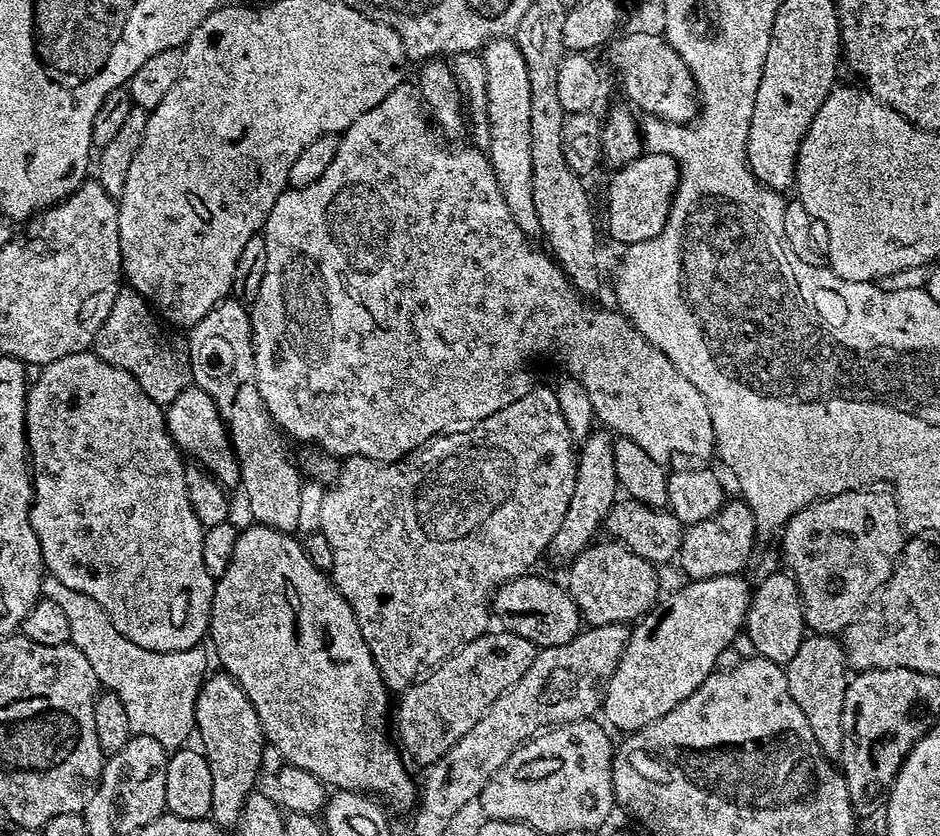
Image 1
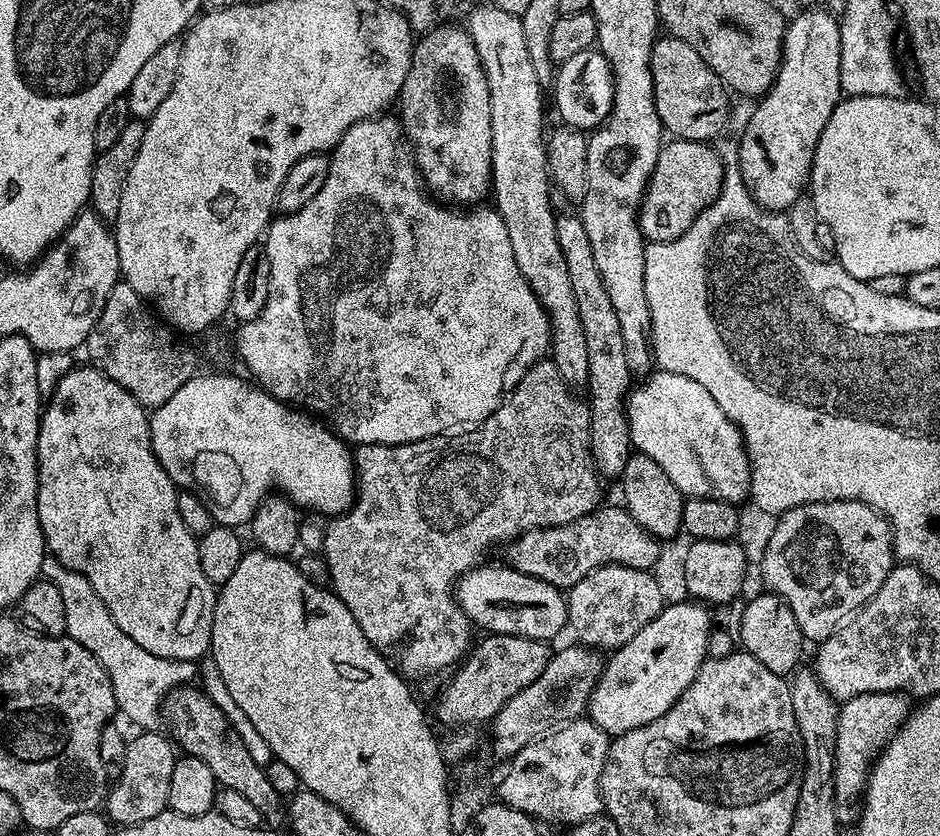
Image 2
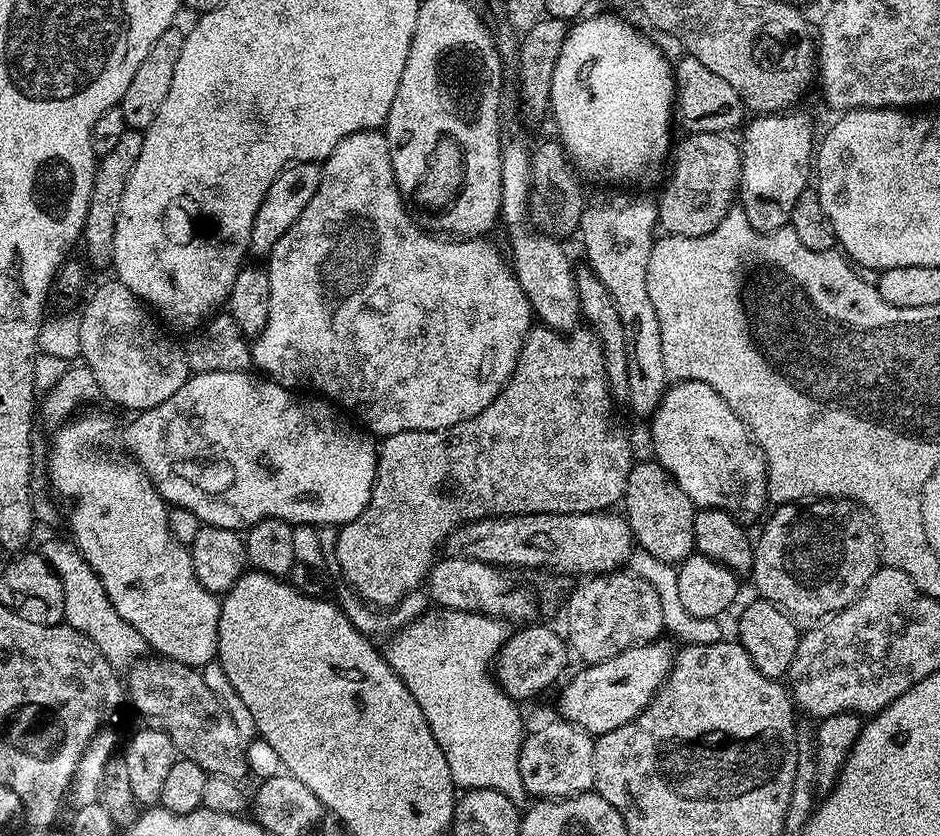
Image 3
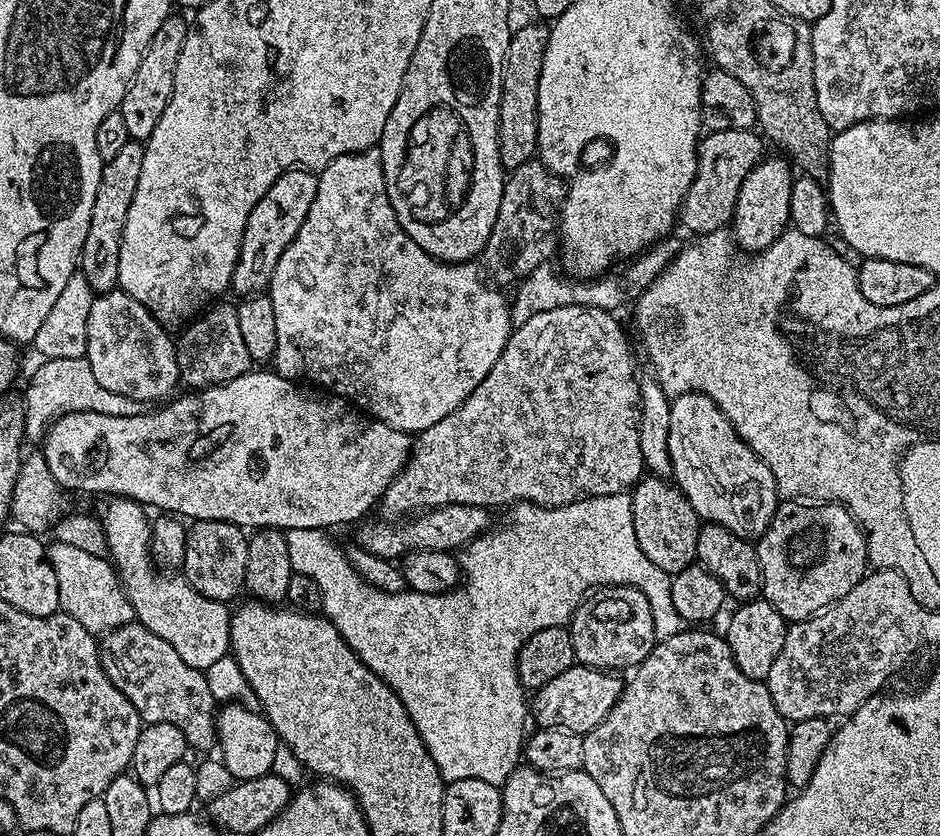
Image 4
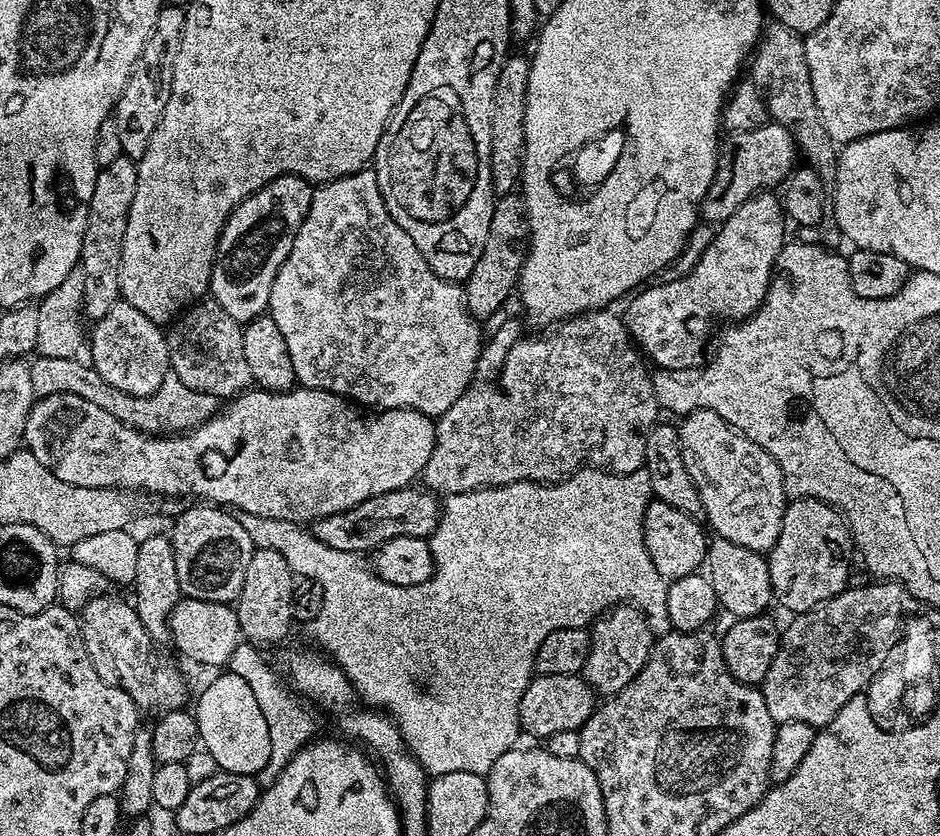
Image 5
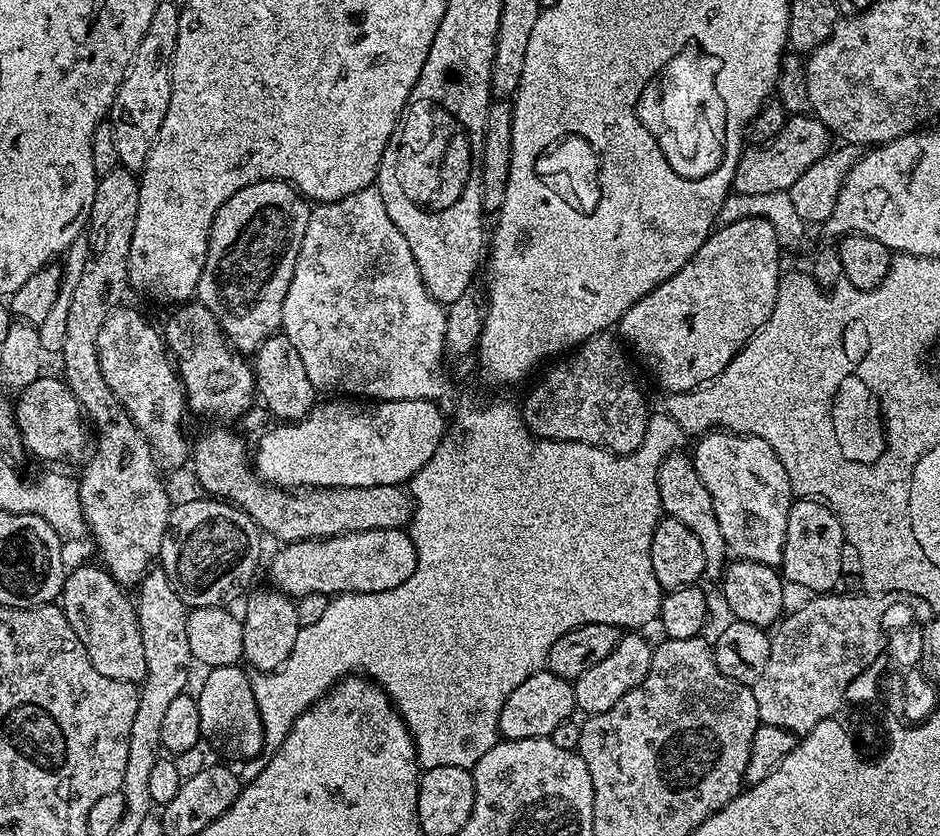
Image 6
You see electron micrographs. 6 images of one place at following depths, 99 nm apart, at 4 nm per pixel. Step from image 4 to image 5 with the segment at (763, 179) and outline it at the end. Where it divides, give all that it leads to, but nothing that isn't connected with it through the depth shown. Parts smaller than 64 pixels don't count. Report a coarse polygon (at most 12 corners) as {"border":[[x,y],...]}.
{"border":[[762,191],[715,229],[689,276],[622,316],[660,370],[695,369],[715,320],[765,307],[786,243]]}

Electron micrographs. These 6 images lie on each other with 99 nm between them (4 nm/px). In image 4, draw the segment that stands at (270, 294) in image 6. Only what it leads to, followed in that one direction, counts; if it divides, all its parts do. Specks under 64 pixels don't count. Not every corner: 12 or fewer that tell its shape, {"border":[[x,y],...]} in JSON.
{"border":[[289,168],[250,210],[231,291],[260,294],[310,214],[317,173]]}

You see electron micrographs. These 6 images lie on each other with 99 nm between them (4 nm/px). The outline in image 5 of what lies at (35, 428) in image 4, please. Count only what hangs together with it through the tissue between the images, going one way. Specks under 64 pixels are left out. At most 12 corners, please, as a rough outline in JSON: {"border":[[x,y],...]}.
{"border":[[37,355],[37,397],[72,393],[148,435],[217,415],[221,397],[192,390],[171,366],[154,394],[110,386],[78,358]]}

